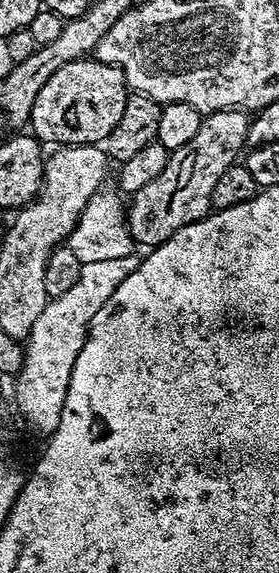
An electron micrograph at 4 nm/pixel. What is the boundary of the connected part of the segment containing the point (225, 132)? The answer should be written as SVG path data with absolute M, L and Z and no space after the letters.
M238 108L208 112L204 116L200 128L197 129L196 136L188 144L181 145L181 148L170 152L163 169L143 184L132 199L129 199L126 208L127 225L130 235L138 246L145 245L146 248L154 249L168 240L177 229L193 224L210 214L214 186L217 185L218 178L225 173L226 169L236 164L239 153L241 155L246 148L249 123L248 114Z

